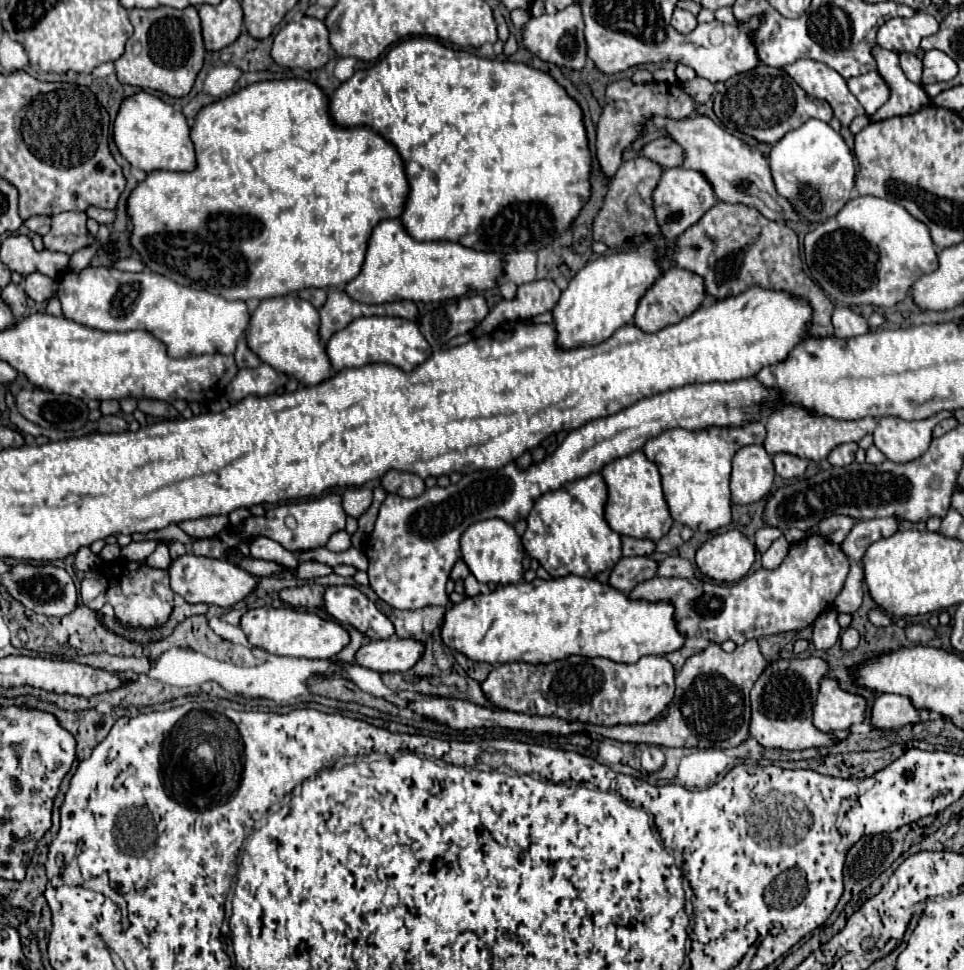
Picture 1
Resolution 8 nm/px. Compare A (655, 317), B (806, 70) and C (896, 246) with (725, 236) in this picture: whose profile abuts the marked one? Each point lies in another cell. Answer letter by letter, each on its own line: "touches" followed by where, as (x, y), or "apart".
A: touches (693, 272)
B: apart
C: touches (820, 287)

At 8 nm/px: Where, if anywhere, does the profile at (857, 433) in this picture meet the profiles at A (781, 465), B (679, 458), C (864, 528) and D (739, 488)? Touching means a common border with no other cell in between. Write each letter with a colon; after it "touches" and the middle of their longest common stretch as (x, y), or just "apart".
A: touches (792, 455)
B: touches (765, 431)
C: apart
D: touches (766, 451)

